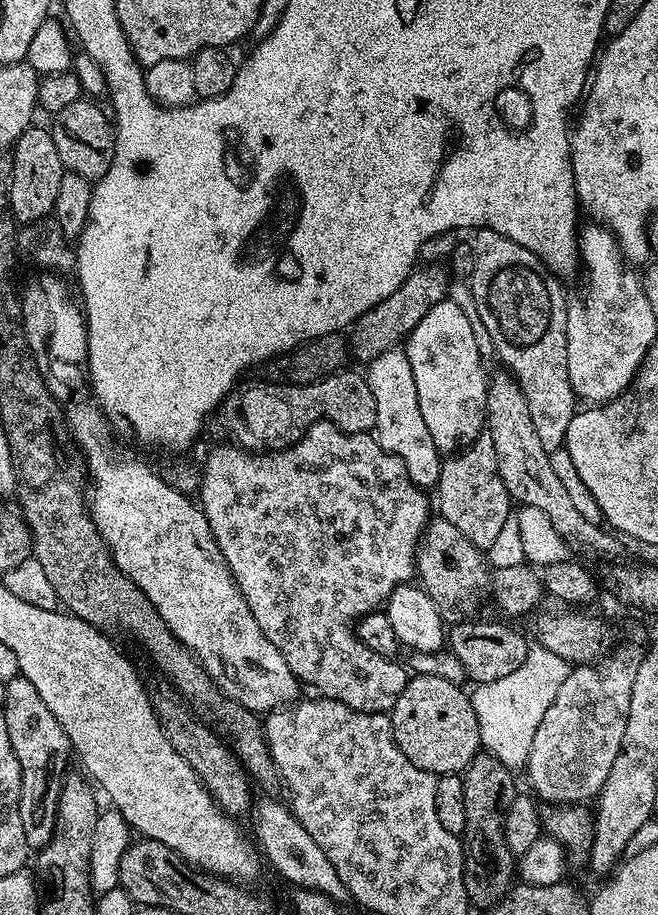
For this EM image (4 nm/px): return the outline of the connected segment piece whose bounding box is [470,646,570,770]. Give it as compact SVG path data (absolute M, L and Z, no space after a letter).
M532 646L528 649L526 662L522 662L518 670L506 674L506 678L498 678L498 682L475 685L470 695L474 714L478 718L481 749L498 758L502 766L513 770L523 769L528 763L531 742L538 730L538 724L542 722L546 710L550 709L569 671L569 664L558 658L558 654L542 646Z

